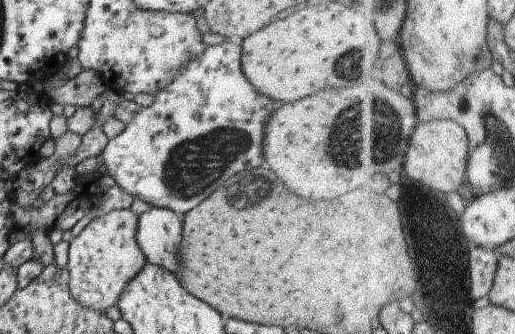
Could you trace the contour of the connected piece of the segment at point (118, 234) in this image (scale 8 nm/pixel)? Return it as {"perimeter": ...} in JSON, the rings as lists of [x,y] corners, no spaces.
{"perimeter":[[[130,208],[108,211],[106,215],[90,221],[69,241],[66,266],[70,277],[69,289],[84,309],[104,312],[116,305],[128,281],[144,269],[147,259],[136,239],[138,216]]]}

